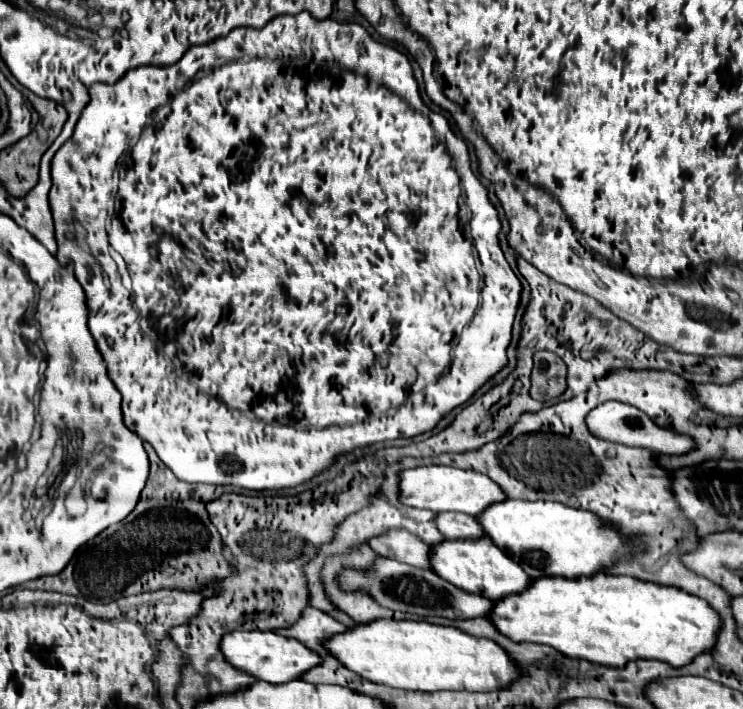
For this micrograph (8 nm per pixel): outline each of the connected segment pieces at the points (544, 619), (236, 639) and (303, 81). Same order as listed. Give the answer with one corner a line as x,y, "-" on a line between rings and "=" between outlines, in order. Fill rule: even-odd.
592,575
578,579
564,577
542,577
532,583
524,595
510,595
508,599
496,601
490,617
496,629
512,641
532,641
552,645
568,657
586,659
590,663
606,667
624,667
634,659
656,659
672,667
688,665
700,653
716,647
716,637
722,629
720,615
700,597
690,595
678,587
666,587
650,581
640,581
628,575
=
232,631
232,633
224,635
222,651
234,667
244,669
250,675
254,675
256,679
268,681
268,683
288,683
288,681
300,679
308,669
322,663
322,657
316,651
302,645
298,639
276,635
272,631
266,631
266,633
262,633
262,631
=
302,11
302,13
298,13
298,15
282,15
282,17
276,17
276,19
272,19
272,21
270,21
270,23
268,23
268,25
266,25
266,27
262,27
262,29
254,29
254,27
236,27
236,29
234,29
234,31
232,31
232,33
228,33
228,35
226,35
226,37
220,37
220,39
216,39
216,41
212,41
212,43
208,43
208,45
196,45
196,47
192,47
192,49
190,49
190,51
186,51
186,55
184,55
184,59
180,59
180,63
176,63
176,65
170,65
170,67
156,67
156,65
144,65
144,67
136,67
136,69
132,69
132,71
128,71
128,73
126,73
126,75
124,75
124,79
120,79
120,81
118,81
118,83
116,83
116,85
104,85
104,83
94,83
94,85
92,85
92,87
90,87
90,101
88,101
88,105
86,105
86,107
84,107
84,111
82,111
82,117
80,117
80,121
78,121
78,123
76,123
76,129
74,129
74,132
73,132
73,134
74,134
74,135
72,135
72,137
70,137
70,139
68,139
68,141
66,141
66,143
64,143
64,145
62,145
62,147
60,147
60,149
58,149
58,153
56,153
56,155
54,155
54,159
52,159
52,189
50,189
50,207
52,207
52,215
54,215
54,225
56,225
56,241
58,241
58,255
56,255
56,259
66,259
66,263
72,263
72,265
74,265
74,273
76,273
76,279
78,279
78,281
80,281
80,285
82,285
82,287
84,287
84,291
86,291
86,297
88,297
88,299
86,299
86,307
88,307
88,327
90,327
90,333
92,333
92,337
94,337
94,341
96,341
96,347
98,347
98,345
100,345
100,347
98,347
98,351
100,351
100,355
102,355
102,357
104,357
104,361
106,361
106,365
108,365
108,375
110,375
110,379
112,379
112,381
114,381
114,385
116,385
116,387
118,387
118,391
120,391
120,393
122,393
122,411
124,411
124,423
126,423
126,427
128,427
128,429
130,429
130,431
136,431
136,435
138,435
138,437
140,437
140,439
142,439
142,441
148,441
148,443
150,443
150,445
152,445
152,447
154,447
154,451
156,451
156,453
158,453
158,457
160,457
160,461
162,461
162,463
164,463
164,465
166,465
166,467
168,467
168,469
170,469
170,471
172,471
172,473
174,473
174,475
176,475
176,477
178,477
178,479
180,479
180,481
186,481
186,483
214,483
214,485
236,485
236,487
244,487
244,489
256,489
256,491
266,491
266,489
290,489
290,487
298,487
298,485
302,485
302,483
306,483
306,481
310,481
310,479
312,479
312,477
316,477
316,475
320,475
320,473
322,473
322,471
324,471
324,469
328,469
328,467
330,467
330,465
332,465
332,463
334,463
334,461
336,461
336,457
340,457
340,455
346,455
346,453
352,453
352,451
354,451
354,449
364,449
364,447
368,447
368,445
372,445
372,443
382,443
382,441
392,441
392,439
398,439
398,437
416,437
416,435
422,435
422,433
426,433
426,431
432,431
432,429
434,429
434,427
436,427
436,425
438,425
438,423
440,423
440,421
442,421
442,419
444,419
444,417
446,417
446,415
448,415
448,413
450,413
450,411
452,411
452,409
456,409
456,407
460,407
460,405
464,405
464,403
466,403
466,401
468,401
468,399
470,399
470,397
472,397
472,395
474,395
474,393
476,393
476,391
478,391
478,389
480,389
480,387
482,387
482,385
484,385
484,383
486,383
486,381
488,381
488,379
492,379
492,377
494,377
494,375
496,375
496,373
498,373
498,371
500,371
500,369
502,369
502,367
504,367
504,365
506,365
506,363
508,363
508,357
506,357
506,349
508,349
508,345
510,345
510,341
512,341
512,327
514,327
514,319
516,319
516,311
518,311
518,305
520,305
520,295
522,295
522,285
520,285
520,281
518,281
518,277
516,277
516,275
514,275
514,271
512,271
512,267
510,267
510,263
508,263
508,261
506,261
506,257
504,257
504,253
502,253
502,249
500,249
500,241
498,241
498,233
500,233
500,229
502,229
502,223
500,223
500,219
498,219
498,211
496,211
496,207
494,207
494,205
492,205
492,203
490,203
490,199
488,199
488,189
486,189
486,187
484,187
484,185
482,185
482,183
480,183
480,179
478,179
478,177
476,177
476,175
474,175
474,173
472,173
472,167
470,167
470,155
468,155
468,145
466,145
466,143
464,143
464,141
462,141
462,139
460,139
460,137
456,137
456,133
452,133
452,129
450,129
450,123
448,123
448,119
446,119
446,117
442,117
442,115
438,115
438,117
436,117
436,113
432,113
432,111
430,111
430,109
428,109
428,107
426,107
426,105
424,105
424,101
422,101
422,97
420,97
420,91
418,91
418,83
416,83
416,79
414,79
414,73
412,73
412,65
410,65
410,59
408,59
408,57
406,57
406,55
404,55
404,53
400,53
400,51
396,51
396,49
394,49
394,47
390,47
390,45
384,45
384,43
378,43
378,41
376,41
376,39
372,39
372,37
370,37
370,33
368,33
368,31
366,31
366,29
364,29
364,27
362,27
362,25
358,25
358,23
338,23
338,21
334,21
334,19
324,19
324,21
320,21
320,19
316,19
316,17
312,17
312,15
310,15
310,13
308,13
308,11
-
206,71
210,71
210,73
208,73
208,75
202,75
202,77
200,77
200,79
196,79
196,75
198,75
198,73
206,73
-
114,197
116,197
116,213
114,213
114,219
112,219
112,227
106,227
106,224
107,224
107,220
108,220
108,213
110,213
110,209
112,209
112,203
114,203
-
110,248
113,248
113,249
114,249
114,250
115,250
115,251
116,251
116,252
117,252
117,253
120,253
120,255
122,255
122,257
123,257
123,259
124,259
124,261
125,261
125,263
126,263
126,265
127,265
127,269
128,269
128,273
130,273
130,277
131,277
131,287
125,287
125,286
124,286
124,285
122,285
122,281
120,281
120,277
121,277
121,275
118,275
118,271
116,271
116,263
114,263
114,261
112,261
112,257
110,257
110,253
108,253
108,249
110,249
-
168,275
172,275
172,283
176,283
176,291
180,291
180,295
176,295
176,303
172,303
172,311
168,311
168,303
170,303
170,291
172,291
172,285
170,285
170,279
168,279
-
132,289
134,289
134,305
136,305
136,309
138,309
138,318
137,318
137,320
139,320
139,325
132,325
132,297
133,297
133,293
132,293
132,292
131,292
131,291
132,291
-
174,339
176,339
176,345
178,345
178,347
176,347
176,353
172,353
172,351
170,351
170,353
168,353
168,351
164,351
164,349
162,349
162,343
174,343
-
192,349
196,349
196,361
198,361
198,373
196,373
196,371
194,371
194,369
196,369
196,363
192,363
192,361
190,361
190,359
192,359
192,355
190,355
190,351
192,351

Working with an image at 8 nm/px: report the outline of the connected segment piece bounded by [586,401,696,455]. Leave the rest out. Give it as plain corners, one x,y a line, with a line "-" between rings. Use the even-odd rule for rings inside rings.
608,401
602,403
602,407
596,407
588,419
586,419
590,431
606,441
614,441
614,443
624,443
630,447
646,447
646,449
654,449
662,455
686,455
690,451
696,449
696,443
692,437
670,431
670,429
662,429
656,423
652,423
652,419
648,419
648,415
644,415
640,409
630,407
626,403
616,403
616,401

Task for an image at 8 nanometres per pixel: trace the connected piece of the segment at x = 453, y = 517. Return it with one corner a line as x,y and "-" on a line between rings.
440,513
436,519
440,533
446,539
482,539
486,537
476,517
464,513

